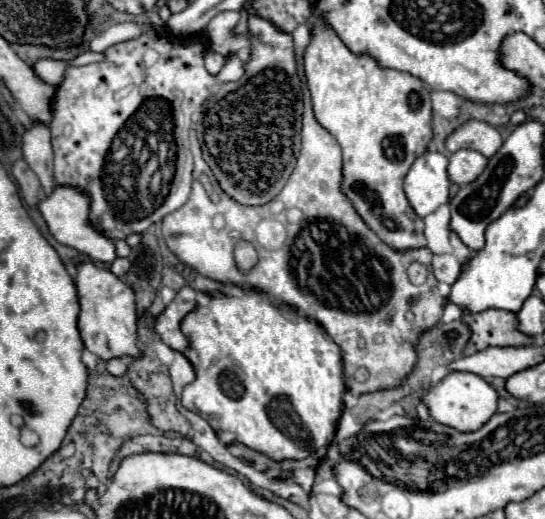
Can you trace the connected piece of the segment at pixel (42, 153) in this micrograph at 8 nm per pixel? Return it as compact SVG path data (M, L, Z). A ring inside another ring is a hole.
M32 122L24 130L22 150L24 150L24 160L40 178L44 192L50 194L54 190L54 178L52 178L52 144L48 126L42 122Z

